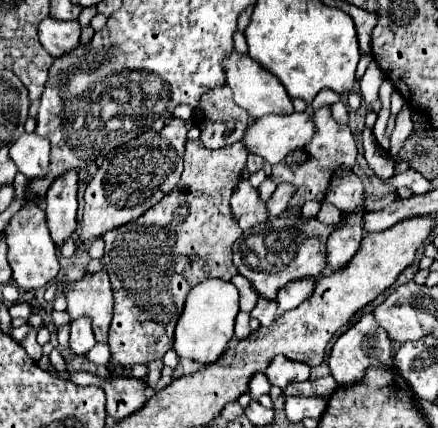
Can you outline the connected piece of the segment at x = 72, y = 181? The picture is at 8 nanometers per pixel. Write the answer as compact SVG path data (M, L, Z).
M68 169L56 177L46 193L46 221L50 233L60 247L66 237L76 229L76 209L78 209L78 171Z

